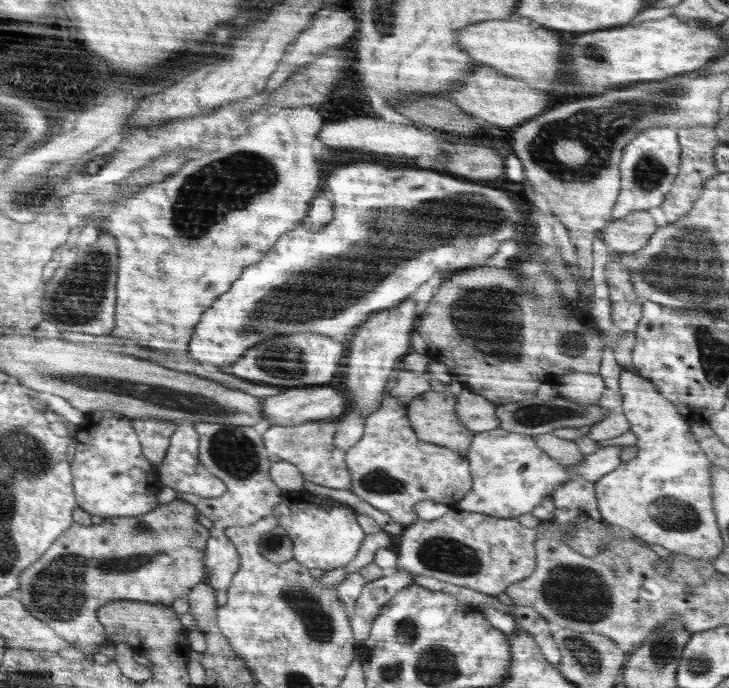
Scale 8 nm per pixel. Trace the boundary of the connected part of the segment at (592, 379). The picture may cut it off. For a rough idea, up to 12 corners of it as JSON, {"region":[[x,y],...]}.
{"region":[[571,372],[557,383],[562,398],[597,404],[599,374]]}

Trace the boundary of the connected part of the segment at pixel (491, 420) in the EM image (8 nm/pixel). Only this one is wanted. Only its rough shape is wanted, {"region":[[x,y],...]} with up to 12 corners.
{"region":[[466,387],[455,396],[460,424],[497,429],[497,405]]}

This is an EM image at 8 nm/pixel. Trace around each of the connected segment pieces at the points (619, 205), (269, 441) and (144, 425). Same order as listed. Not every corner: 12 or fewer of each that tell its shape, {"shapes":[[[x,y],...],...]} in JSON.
{"shapes":[[[650,128],[619,161],[613,219],[662,205],[680,169],[677,134]],[[333,419],[270,425],[270,454],[296,465],[304,481],[350,490]],[[132,419],[143,455],[156,467],[165,457],[173,420]]]}

